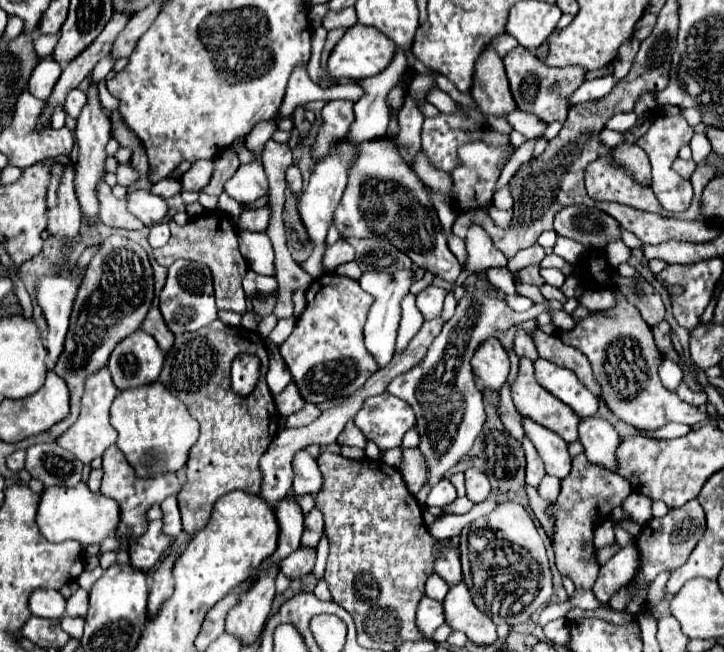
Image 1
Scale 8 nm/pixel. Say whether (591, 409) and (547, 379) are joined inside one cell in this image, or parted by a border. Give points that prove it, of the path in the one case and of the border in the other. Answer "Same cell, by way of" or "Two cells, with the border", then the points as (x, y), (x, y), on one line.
Same cell, by way of (564, 392)

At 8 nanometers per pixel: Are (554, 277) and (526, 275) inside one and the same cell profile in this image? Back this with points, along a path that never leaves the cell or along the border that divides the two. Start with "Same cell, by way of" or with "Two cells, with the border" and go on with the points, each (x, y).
Two cells, with the border (540, 268), (540, 274), (541, 277), (543, 277), (543, 279), (545, 280), (545, 284)

